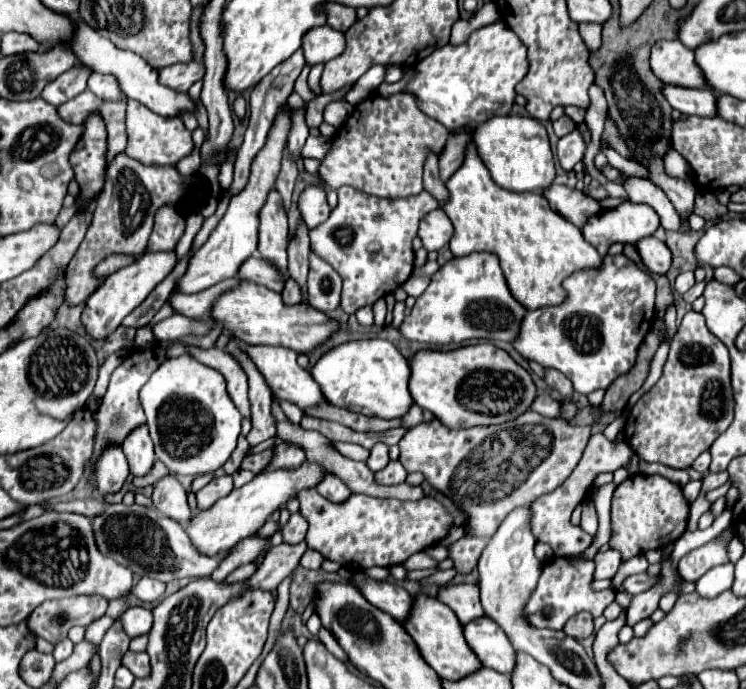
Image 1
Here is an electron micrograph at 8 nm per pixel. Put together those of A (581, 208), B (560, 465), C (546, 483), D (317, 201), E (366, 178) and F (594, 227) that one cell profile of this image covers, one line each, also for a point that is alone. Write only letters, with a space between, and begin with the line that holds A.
A
B C
D
E
F

